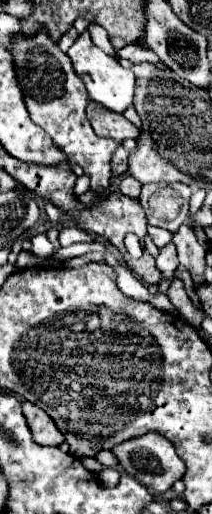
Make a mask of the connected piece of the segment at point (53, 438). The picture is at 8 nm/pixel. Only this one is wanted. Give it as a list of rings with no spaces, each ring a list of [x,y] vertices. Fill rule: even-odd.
[[[23,401],[23,415],[27,419],[27,425],[31,427],[31,435],[35,439],[35,443],[39,445],[61,445],[63,433],[55,427],[53,419],[41,411],[37,405]]]

